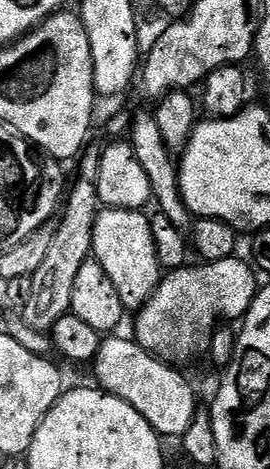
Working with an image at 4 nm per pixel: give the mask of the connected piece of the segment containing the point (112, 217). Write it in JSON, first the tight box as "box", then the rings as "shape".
{"box":[91,208,161,310],"shape":[[[103,208],[97,214],[93,226],[91,255],[94,260],[109,274],[117,295],[121,298],[124,309],[138,310],[159,286],[161,265],[157,246],[153,242],[153,230],[150,219],[142,211],[117,210]]]}

